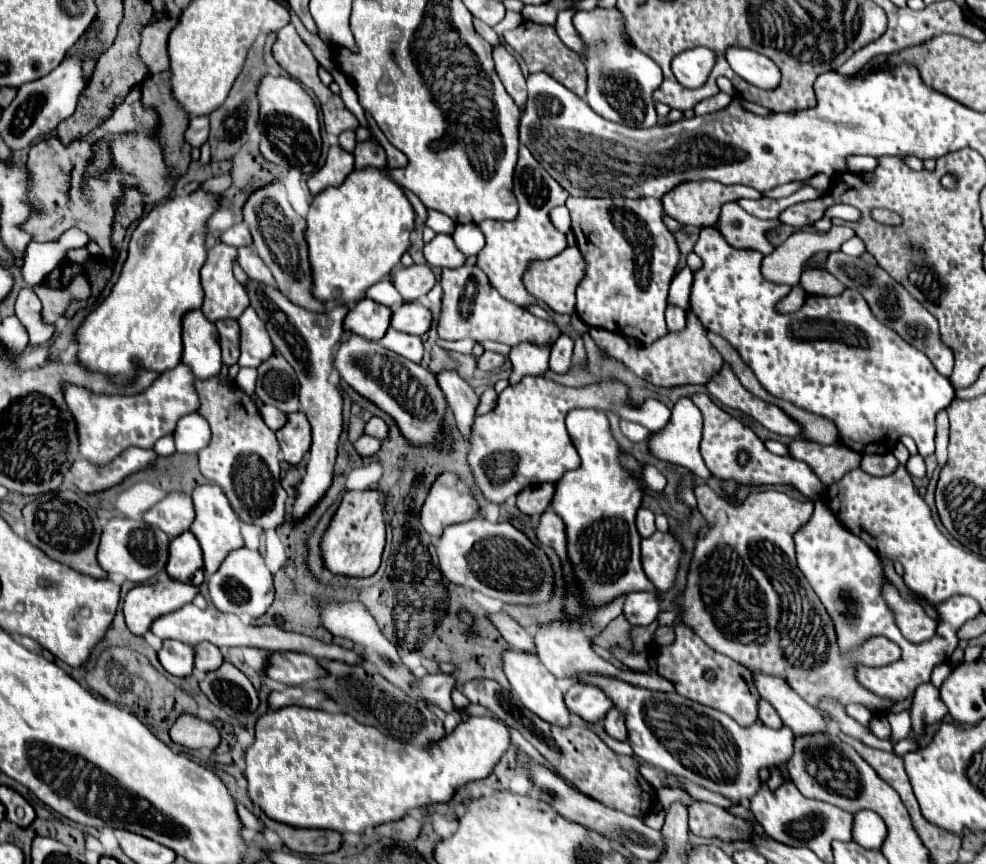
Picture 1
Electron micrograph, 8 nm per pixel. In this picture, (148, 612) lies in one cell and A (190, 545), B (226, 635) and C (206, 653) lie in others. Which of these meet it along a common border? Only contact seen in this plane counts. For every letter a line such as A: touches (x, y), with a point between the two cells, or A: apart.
A: touches (184, 581)
B: touches (168, 613)
C: apart

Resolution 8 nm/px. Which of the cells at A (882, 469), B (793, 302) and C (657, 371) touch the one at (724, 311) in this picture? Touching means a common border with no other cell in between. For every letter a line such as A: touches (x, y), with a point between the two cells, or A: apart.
A: touches (876, 453)
B: touches (784, 297)
C: touches (698, 318)

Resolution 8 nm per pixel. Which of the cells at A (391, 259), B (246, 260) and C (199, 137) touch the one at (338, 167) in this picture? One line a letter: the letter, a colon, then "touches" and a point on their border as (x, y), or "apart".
A: touches (334, 185)
B: apart
C: apart

